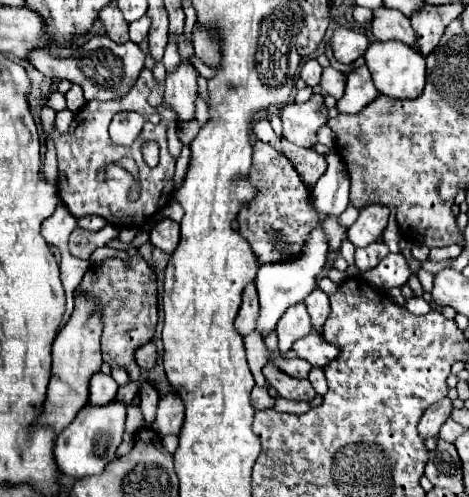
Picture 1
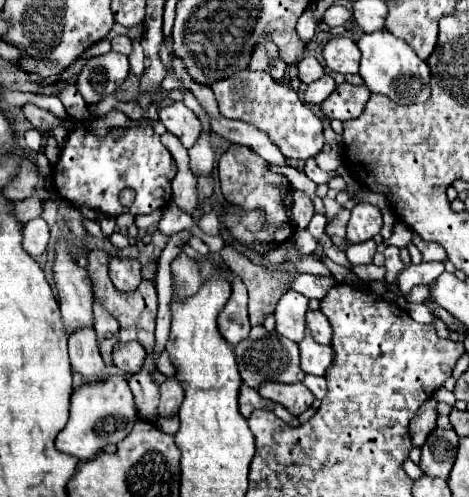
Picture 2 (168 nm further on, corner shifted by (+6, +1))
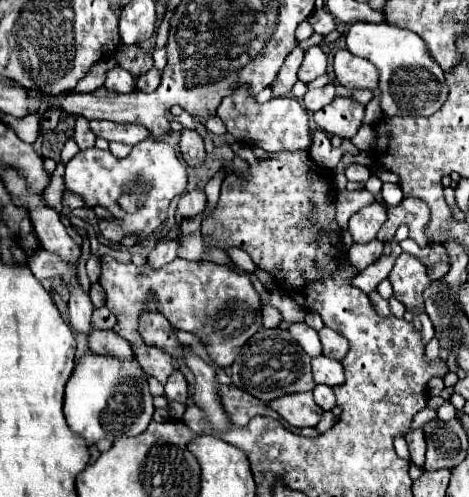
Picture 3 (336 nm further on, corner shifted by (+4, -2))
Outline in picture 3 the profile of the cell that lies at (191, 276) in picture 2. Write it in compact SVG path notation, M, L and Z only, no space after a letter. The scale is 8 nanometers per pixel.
M110 255L102 257L100 261L100 285L106 291L106 307L116 315L114 333L130 343L144 371L156 377L160 383L168 379L172 367L176 369L178 363L158 347L146 345L142 335L138 333L138 319L144 311L148 311L146 303L152 295L158 303L156 311L160 311L172 323L172 327L200 337L212 361L222 369L234 363L234 357L238 355L242 345L262 327L262 301L252 281L246 275L234 273L224 265L174 259L172 263L154 269L150 265L138 267L134 263L122 263Z

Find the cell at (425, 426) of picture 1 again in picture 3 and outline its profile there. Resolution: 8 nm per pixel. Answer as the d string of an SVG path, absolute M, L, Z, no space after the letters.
M422 429L416 431L408 431L406 433L406 441L410 447L410 463L424 469L424 453L426 453L426 443L422 437Z

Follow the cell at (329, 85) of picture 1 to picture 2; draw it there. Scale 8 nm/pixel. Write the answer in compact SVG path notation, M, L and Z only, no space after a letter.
M324 74L320 80L316 80L316 82L312 82L312 84L306 86L304 100L312 102L312 104L322 104L334 92L334 88L336 88L334 80L328 74Z

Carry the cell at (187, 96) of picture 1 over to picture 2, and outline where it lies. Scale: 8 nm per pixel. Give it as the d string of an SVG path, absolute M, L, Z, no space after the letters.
M174 102L170 106L160 108L158 116L160 122L168 128L168 132L172 132L186 148L190 148L196 142L202 130L202 122L198 120L198 116L182 102Z

